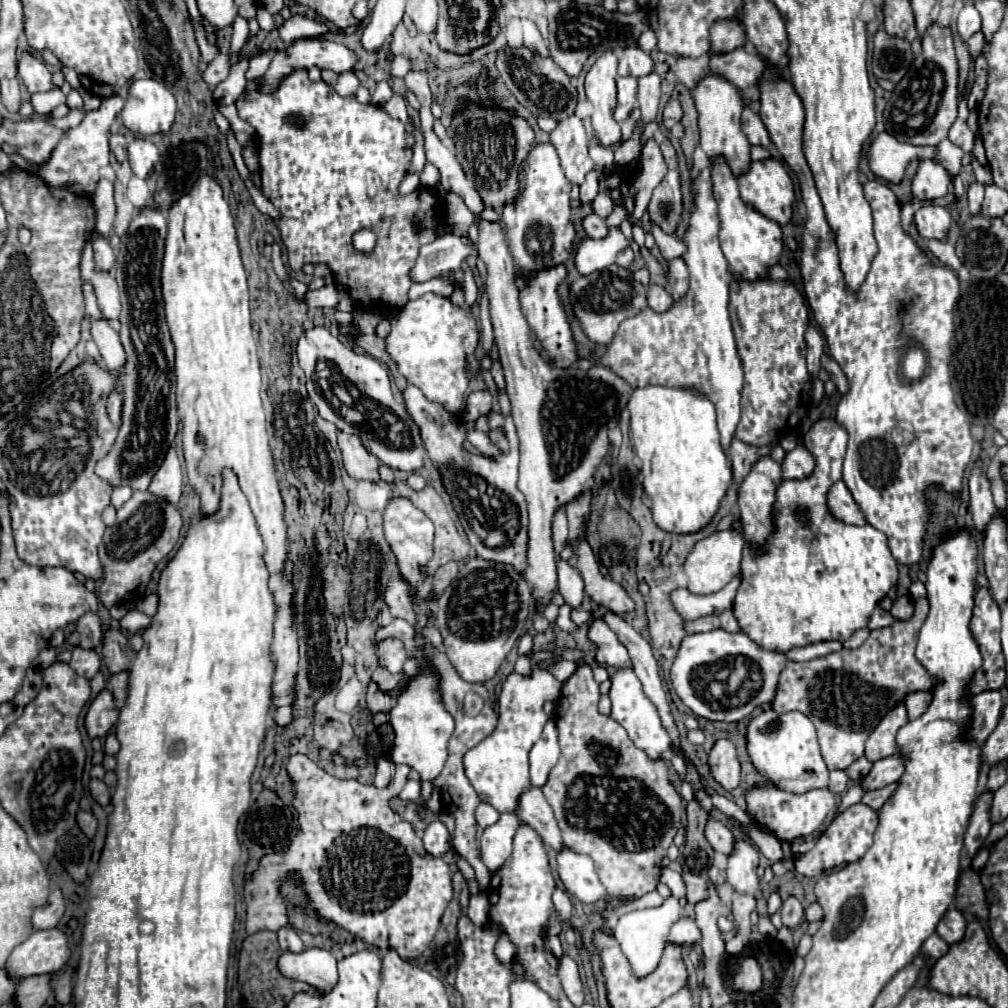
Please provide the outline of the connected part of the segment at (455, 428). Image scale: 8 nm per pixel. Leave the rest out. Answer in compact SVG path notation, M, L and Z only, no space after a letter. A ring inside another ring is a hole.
M407 386L403 390L403 400L407 404L407 412L417 424L421 432L423 446L433 460L433 464L443 472L443 484L447 494L451 496L451 502L455 506L455 512L459 514L459 520L463 524L463 530L475 548L477 556L495 562L495 564L511 564L519 574L525 574L527 570L527 504L523 494L517 490L517 458L509 458L503 462L499 456L497 462L491 458L485 458L481 454L469 454L463 450L465 440L465 426L461 422L453 422L441 406L433 406L417 386ZM495 534L501 534L501 542L485 542L487 538L495 538Z

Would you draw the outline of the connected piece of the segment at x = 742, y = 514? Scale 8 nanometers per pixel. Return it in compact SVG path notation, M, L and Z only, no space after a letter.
M761 456L751 472L743 478L741 488L739 488L739 520L743 524L743 534L745 540L753 542L753 544L765 544L767 536L773 532L773 522L771 522L771 508L775 502L775 488L779 486L779 482L783 480L781 476L781 466L779 462L775 462L771 456Z

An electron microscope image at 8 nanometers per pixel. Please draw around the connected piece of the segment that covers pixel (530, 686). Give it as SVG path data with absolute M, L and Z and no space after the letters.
M537 650L531 654L531 674L511 672L505 678L499 694L499 722L495 730L463 756L465 774L471 786L475 788L477 796L499 812L513 810L513 806L517 806L521 790L529 786L527 756L547 722L543 704L547 700L555 702L561 696L563 688L563 682L559 682L549 670L543 668L543 660L559 660L559 658L561 656L555 650Z

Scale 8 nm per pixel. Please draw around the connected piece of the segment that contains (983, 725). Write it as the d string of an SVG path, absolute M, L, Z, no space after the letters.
M985 690L971 698L973 706L973 722L969 728L969 736L977 742L985 742L995 730L1001 714L1001 694L997 690Z

